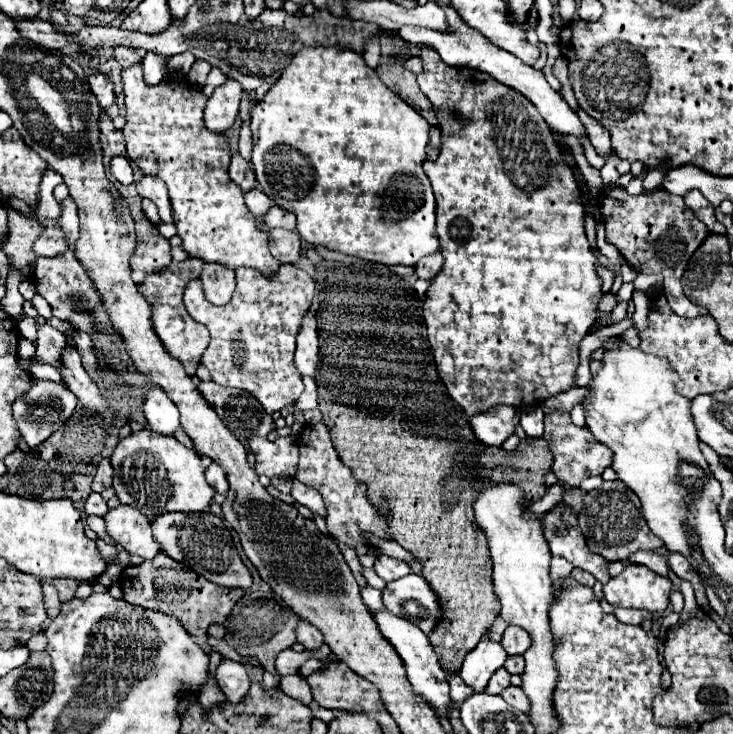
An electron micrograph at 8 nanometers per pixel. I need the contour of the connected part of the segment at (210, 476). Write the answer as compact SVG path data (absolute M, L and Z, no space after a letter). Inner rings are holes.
M211 464L207 470L205 470L205 478L207 482L211 484L211 488L215 488L215 492L219 494L227 494L227 478L225 478L225 472L219 468L219 464Z

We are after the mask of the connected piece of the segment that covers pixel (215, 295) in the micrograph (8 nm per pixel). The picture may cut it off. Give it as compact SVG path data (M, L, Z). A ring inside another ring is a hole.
M203 264L201 270L201 282L205 298L215 306L225 306L229 298L233 296L235 288L235 272L229 268L223 268L219 264Z

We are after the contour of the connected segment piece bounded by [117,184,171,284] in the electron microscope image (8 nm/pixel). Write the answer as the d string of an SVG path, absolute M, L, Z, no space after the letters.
M135 184L129 186L117 186L121 196L127 200L131 216L135 220L135 236L137 246L131 256L131 278L141 284L145 274L153 274L155 270L167 266L171 262L171 246L169 242L159 234L157 226L147 220L147 216L141 210L141 196L135 190Z

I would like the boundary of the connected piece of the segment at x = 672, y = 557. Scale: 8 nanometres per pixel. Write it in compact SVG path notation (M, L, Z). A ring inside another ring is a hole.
M669 552L667 556L667 562L669 562L669 568L681 578L681 580L689 580L693 590L695 590L695 598L697 598L697 604L705 610L709 610L709 604L707 604L707 598L705 598L705 588L703 588L703 580L701 576L691 568L691 564L685 560L683 554L677 554L677 552Z

